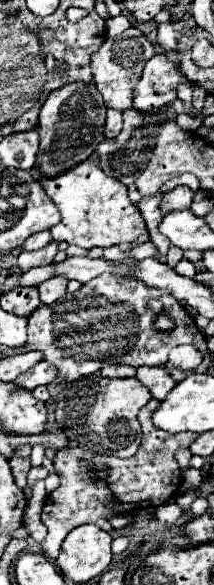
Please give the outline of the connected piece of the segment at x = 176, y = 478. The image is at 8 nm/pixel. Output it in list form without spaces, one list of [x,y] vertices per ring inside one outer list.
[[[150,399],[138,413],[142,425],[142,441],[134,457],[120,459],[116,455],[102,453],[94,447],[92,441],[82,443],[74,449],[60,449],[54,455],[54,469],[60,477],[58,489],[54,489],[46,505],[42,509],[42,523],[48,527],[48,535],[42,541],[42,551],[48,559],[56,559],[60,553],[60,545],[64,537],[78,525],[94,523],[104,531],[114,531],[106,515],[114,511],[116,515],[134,513],[142,507],[158,507],[162,503],[172,501],[174,491],[178,491],[182,483],[181,468],[174,459],[178,449],[190,447],[190,443],[198,437],[196,433],[164,433],[156,425],[152,425],[152,413],[160,401]]]

